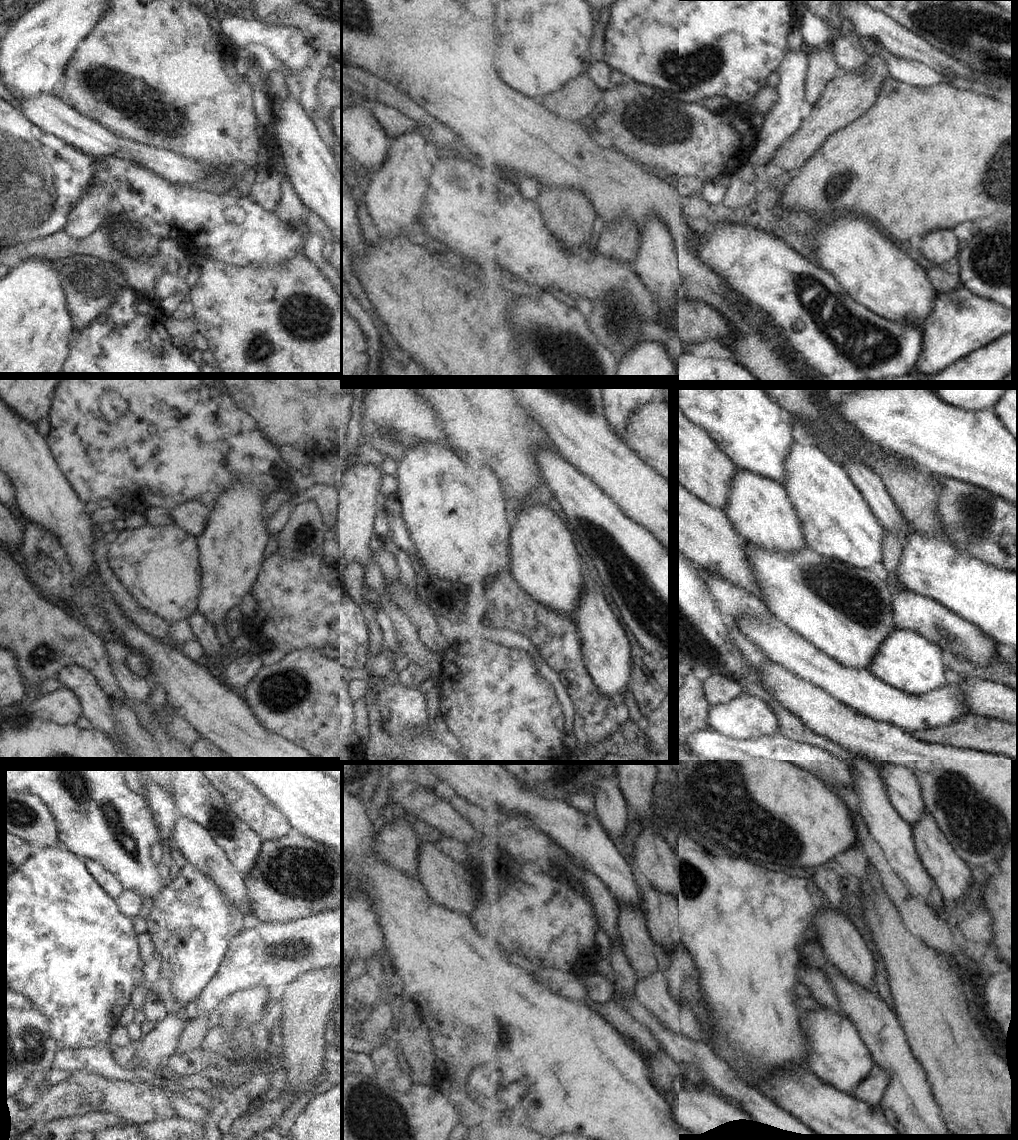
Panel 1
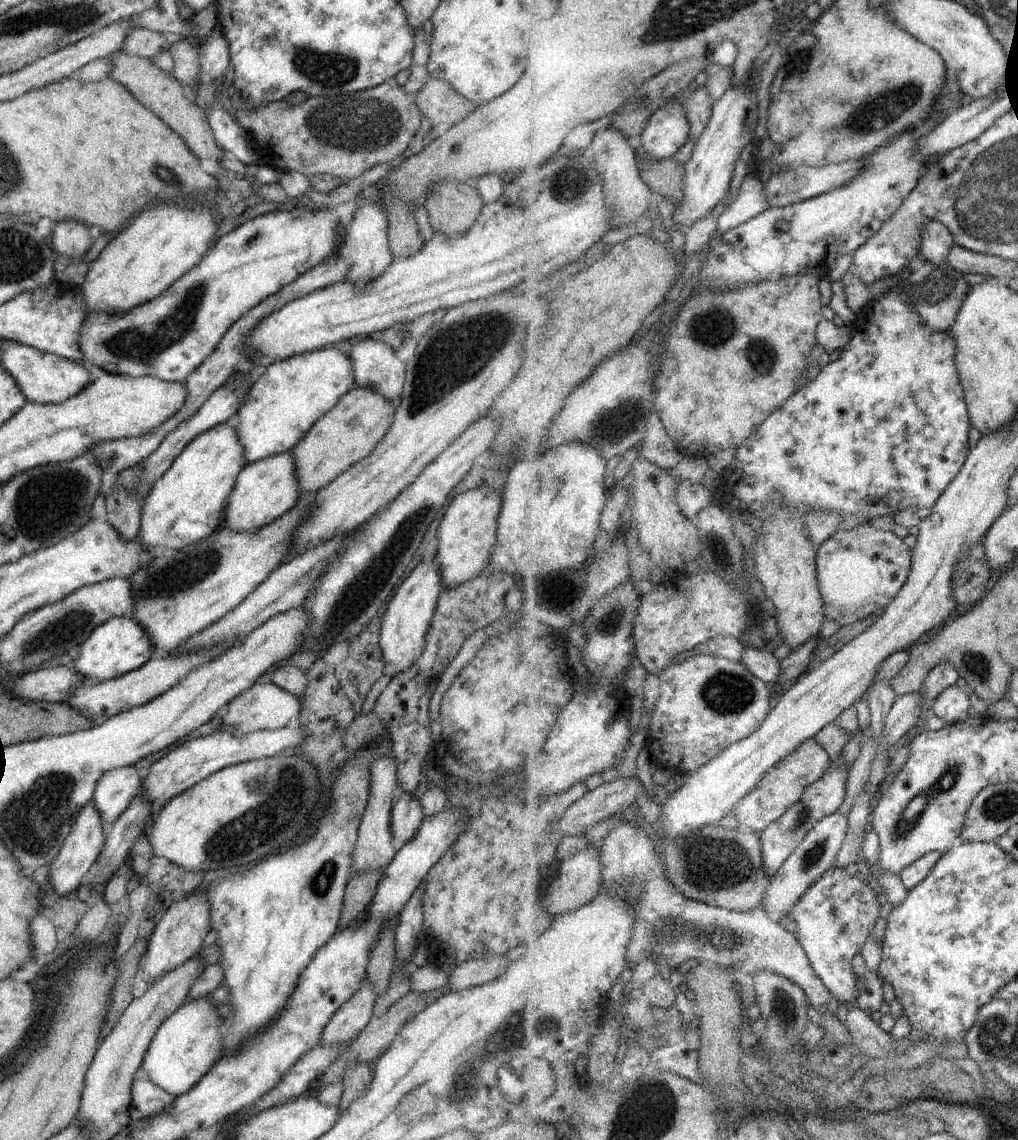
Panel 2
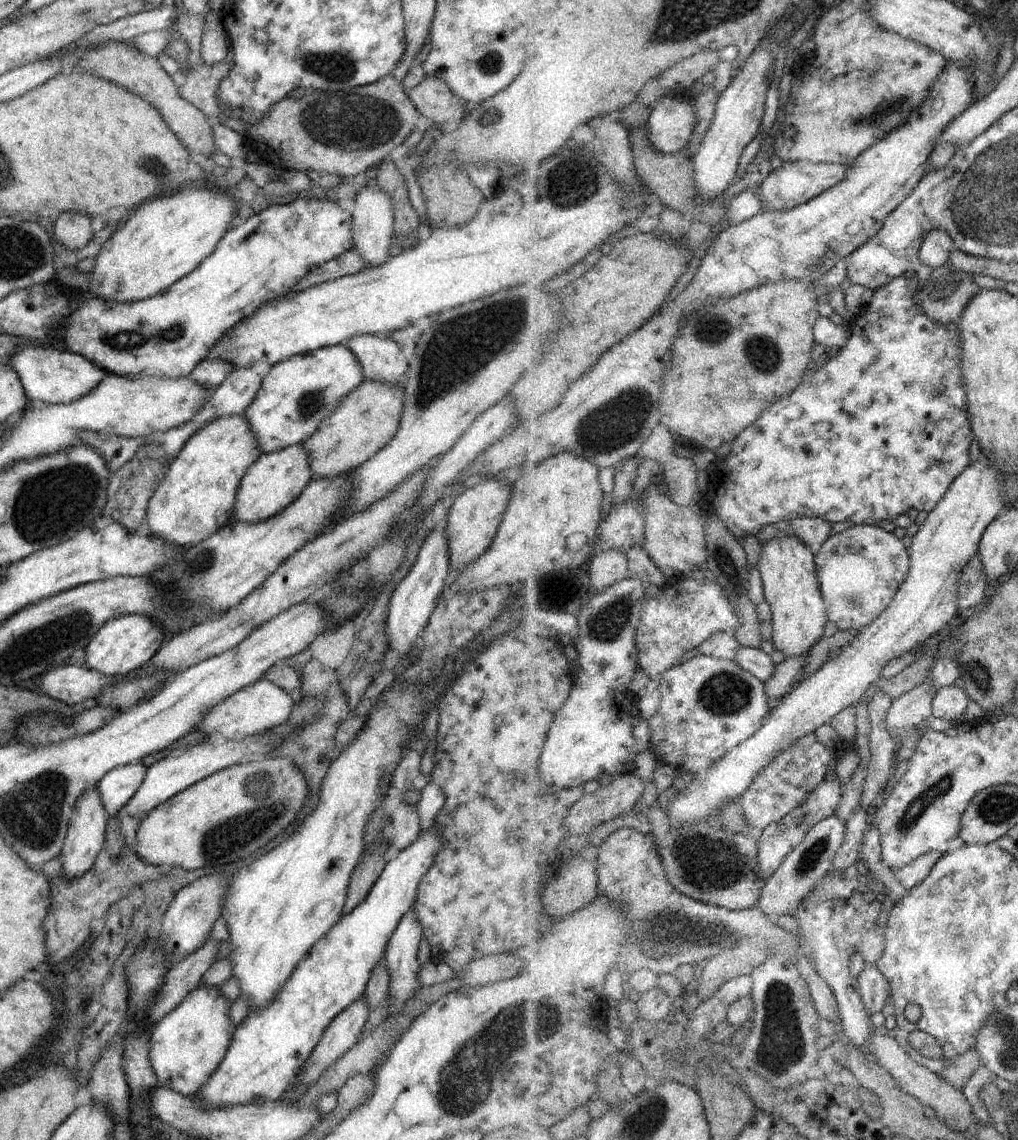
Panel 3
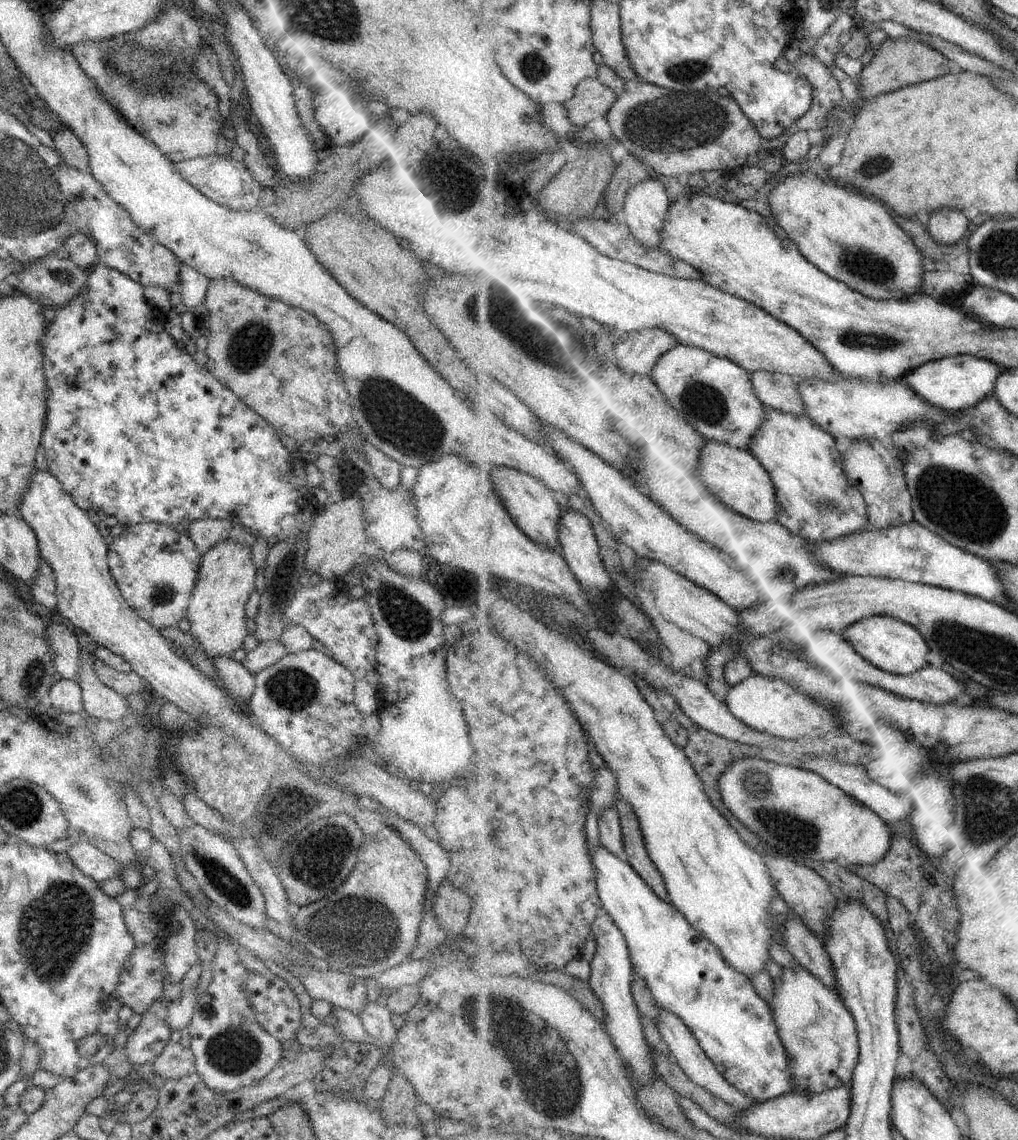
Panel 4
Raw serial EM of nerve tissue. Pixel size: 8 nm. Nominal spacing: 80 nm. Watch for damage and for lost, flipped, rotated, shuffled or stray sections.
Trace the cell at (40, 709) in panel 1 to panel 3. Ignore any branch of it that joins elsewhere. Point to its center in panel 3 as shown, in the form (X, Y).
(951, 703)

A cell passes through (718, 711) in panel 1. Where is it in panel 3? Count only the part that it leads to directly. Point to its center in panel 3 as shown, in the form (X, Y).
(261, 706)

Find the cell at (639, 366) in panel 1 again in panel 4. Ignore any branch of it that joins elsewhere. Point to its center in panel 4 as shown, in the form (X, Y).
(636, 354)

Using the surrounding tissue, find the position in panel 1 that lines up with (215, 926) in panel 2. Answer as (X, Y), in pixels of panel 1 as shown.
(795, 920)

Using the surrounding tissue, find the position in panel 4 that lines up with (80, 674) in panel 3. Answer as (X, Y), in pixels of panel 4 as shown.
(940, 678)

